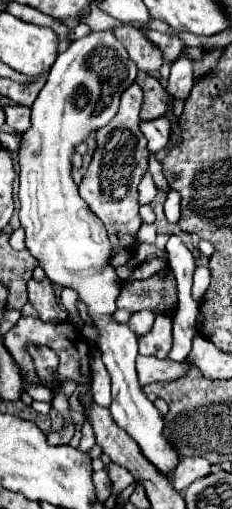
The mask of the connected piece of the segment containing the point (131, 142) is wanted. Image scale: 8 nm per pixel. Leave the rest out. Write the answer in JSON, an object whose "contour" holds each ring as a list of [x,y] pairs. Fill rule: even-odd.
{"contour":[[[137,84],[129,86],[123,92],[117,116],[97,132],[97,150],[79,186],[81,198],[101,218],[101,222],[105,224],[109,232],[109,242],[113,246],[111,256],[117,256],[119,250],[127,250],[131,254],[127,260],[131,278],[127,278],[125,284],[135,282],[135,280],[145,280],[153,276],[155,272],[167,268],[167,256],[169,256],[167,250],[161,250],[155,244],[143,244],[137,238],[137,232],[143,226],[143,220],[139,218],[139,204],[135,204],[135,198],[139,198],[137,186],[147,170],[147,158],[149,158],[145,136],[139,130],[141,100],[143,100],[143,92]],[[111,194],[123,194],[123,198],[117,200],[117,198],[111,198]]]}

